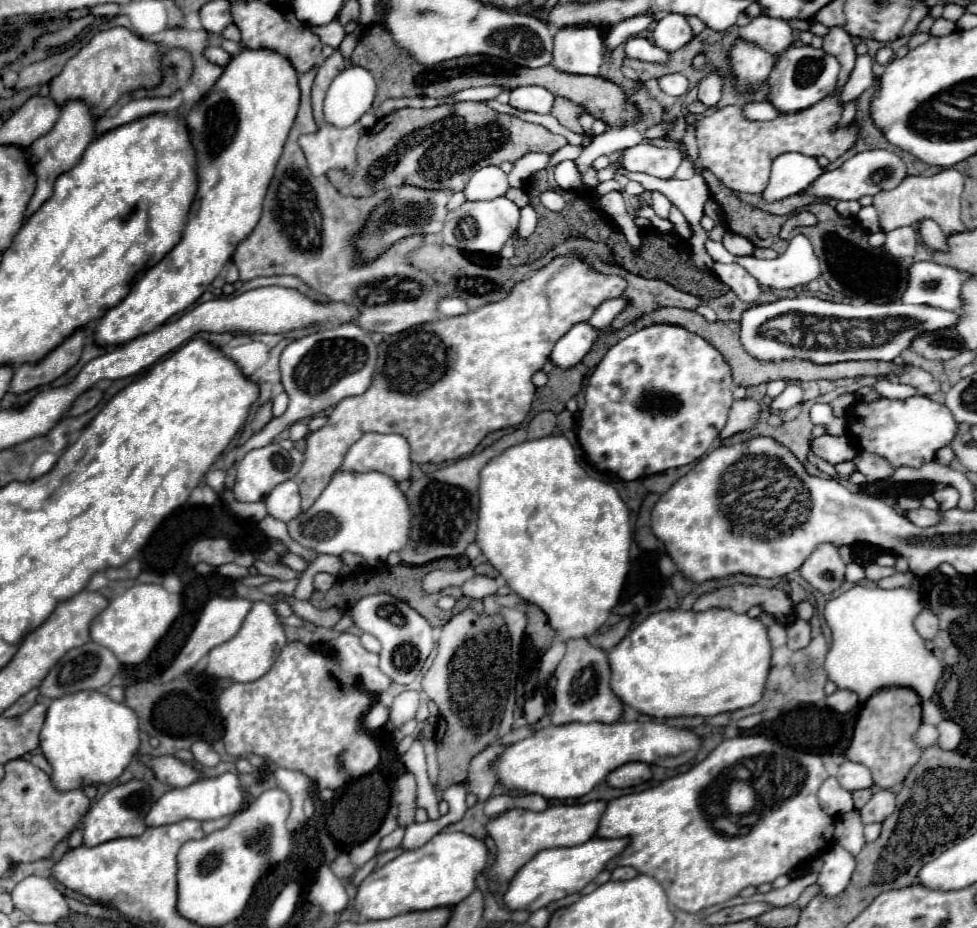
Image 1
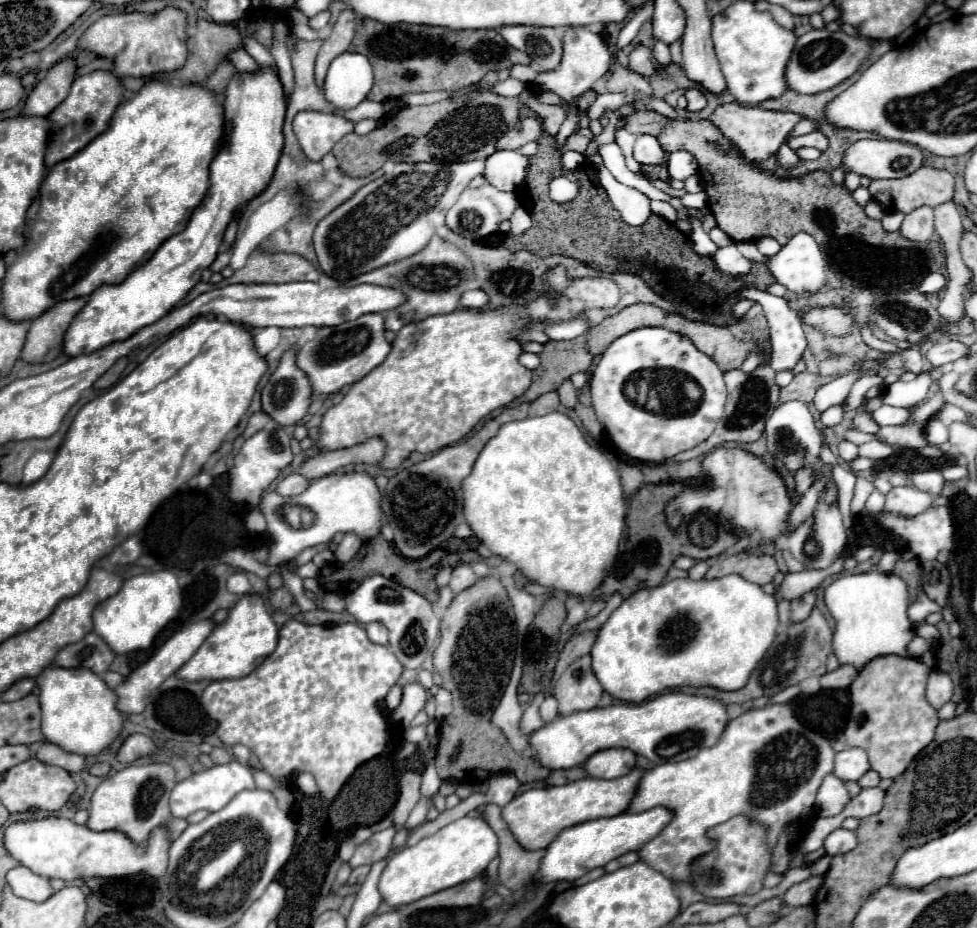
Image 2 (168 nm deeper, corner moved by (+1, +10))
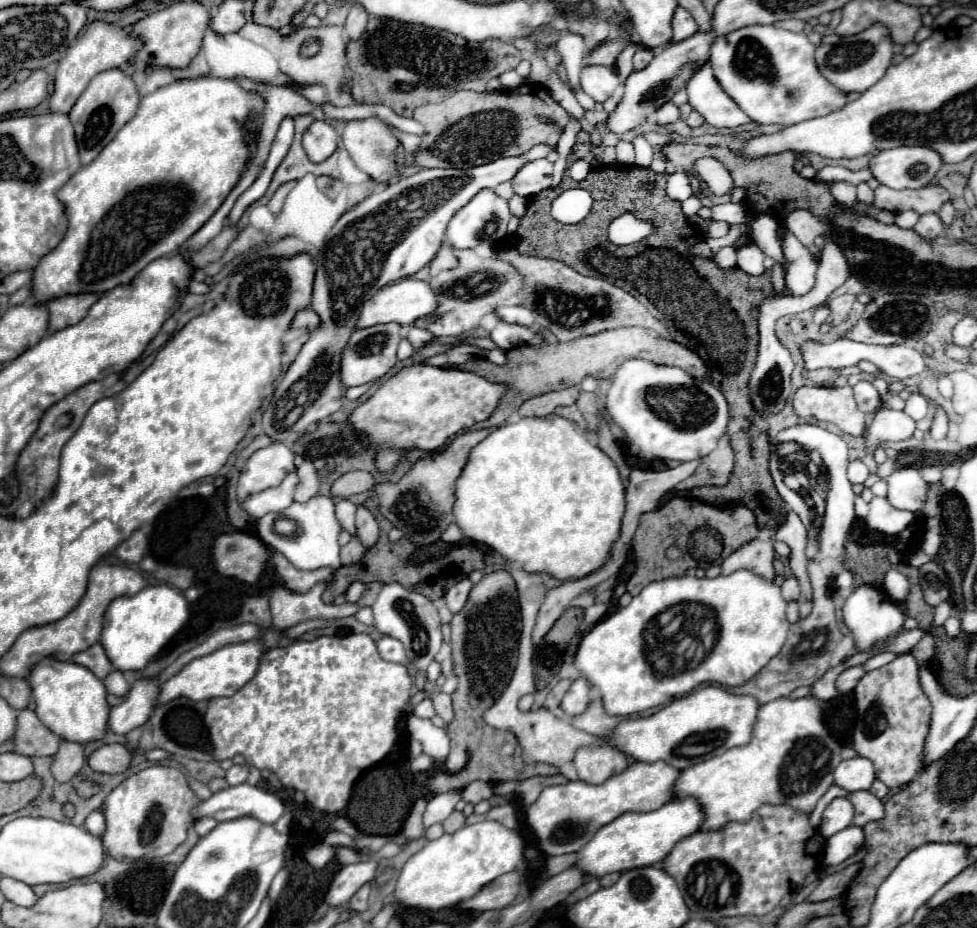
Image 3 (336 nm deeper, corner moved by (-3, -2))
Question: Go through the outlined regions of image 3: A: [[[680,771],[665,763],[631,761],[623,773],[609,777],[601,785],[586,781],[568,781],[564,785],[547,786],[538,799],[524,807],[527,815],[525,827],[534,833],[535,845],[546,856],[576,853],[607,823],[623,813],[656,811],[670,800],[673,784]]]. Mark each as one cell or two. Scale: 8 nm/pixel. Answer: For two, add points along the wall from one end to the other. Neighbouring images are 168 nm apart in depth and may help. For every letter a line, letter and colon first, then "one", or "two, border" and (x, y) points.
A: one

